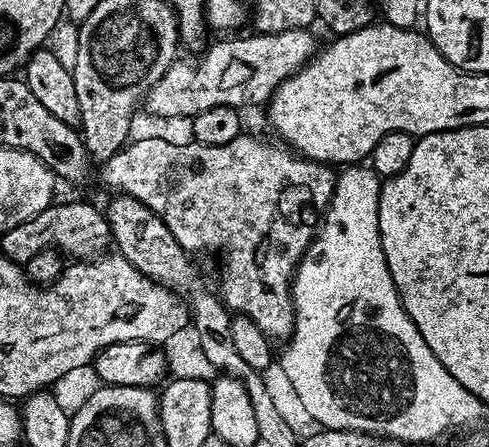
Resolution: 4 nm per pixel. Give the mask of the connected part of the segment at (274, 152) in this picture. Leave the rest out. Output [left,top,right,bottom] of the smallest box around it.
[101,134,336,341]

